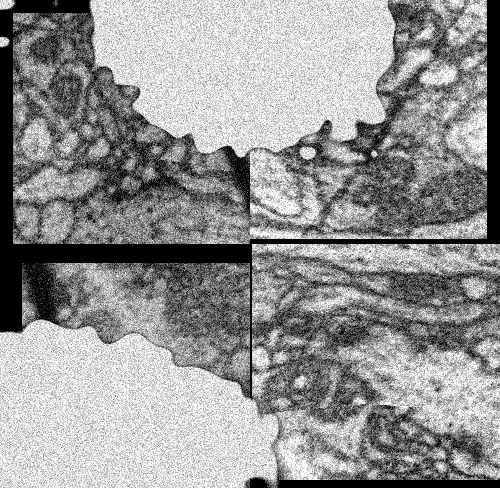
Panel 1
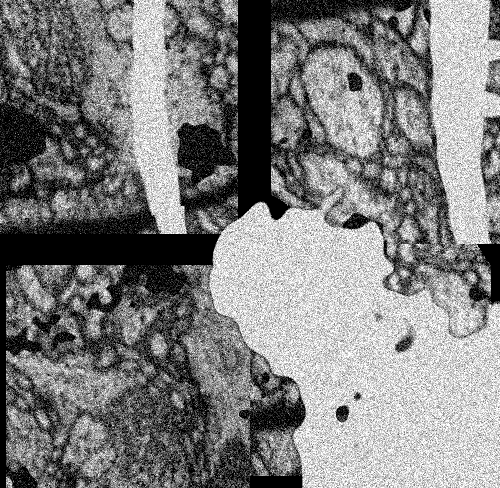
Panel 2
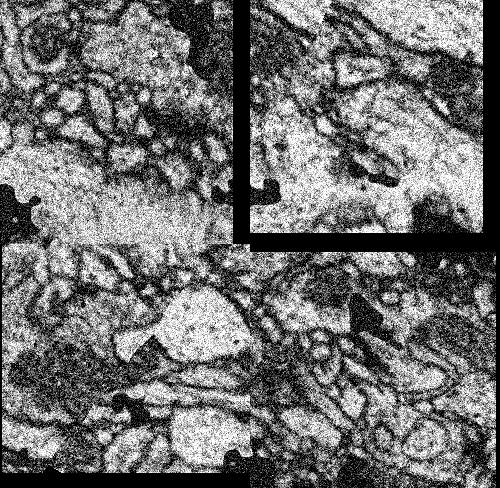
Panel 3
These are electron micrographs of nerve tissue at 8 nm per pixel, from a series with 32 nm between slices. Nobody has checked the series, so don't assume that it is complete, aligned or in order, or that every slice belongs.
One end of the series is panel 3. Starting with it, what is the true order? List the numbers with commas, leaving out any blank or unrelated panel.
3, 2, 1

